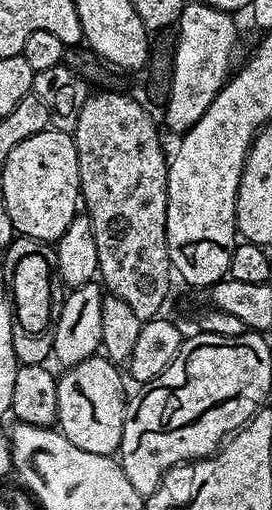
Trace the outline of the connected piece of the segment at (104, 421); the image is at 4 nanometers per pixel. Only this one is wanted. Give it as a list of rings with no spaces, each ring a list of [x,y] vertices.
[[[94,356],[68,367],[57,378],[57,421],[61,433],[86,452],[116,455],[121,448],[125,423],[125,386],[116,365],[104,356]]]

